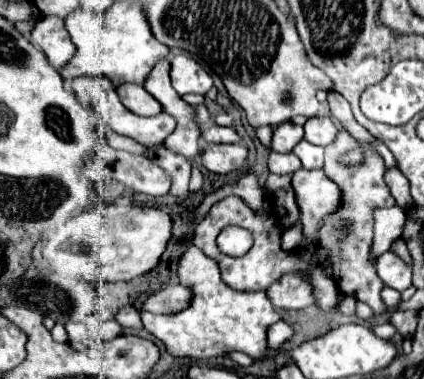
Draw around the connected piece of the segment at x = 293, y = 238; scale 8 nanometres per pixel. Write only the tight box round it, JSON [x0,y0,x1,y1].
[281,221,301,251]

